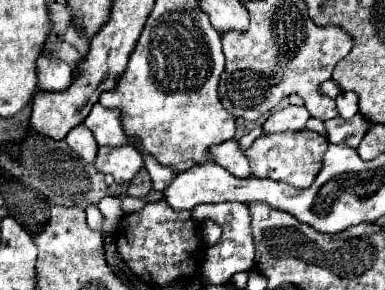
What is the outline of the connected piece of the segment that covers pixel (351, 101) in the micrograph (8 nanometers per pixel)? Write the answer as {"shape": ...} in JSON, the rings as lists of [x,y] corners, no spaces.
{"shape":[[[339,93],[335,103],[337,103],[339,115],[345,117],[345,119],[351,119],[359,111],[359,107],[357,107],[357,95],[355,93]]]}

